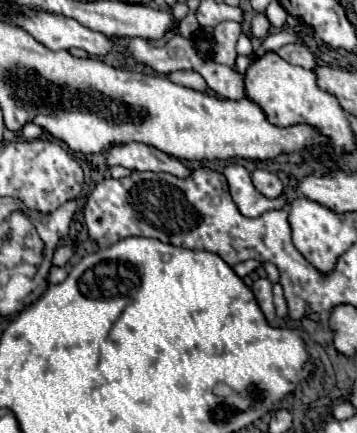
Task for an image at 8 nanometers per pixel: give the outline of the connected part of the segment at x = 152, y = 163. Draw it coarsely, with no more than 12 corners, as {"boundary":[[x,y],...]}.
{"boundary":[[140,142],[106,152],[110,166],[188,178],[186,162]]}

